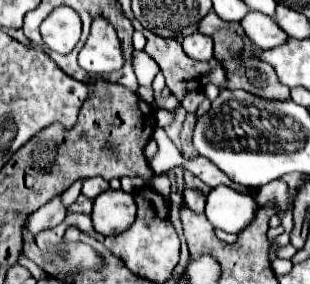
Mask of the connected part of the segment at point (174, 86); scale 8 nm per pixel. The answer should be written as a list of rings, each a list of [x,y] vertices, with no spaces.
[[[134,24],[136,30],[142,30],[146,36],[146,52],[158,62],[160,72],[166,78],[166,86],[170,88],[172,94],[178,96],[178,100],[182,100],[186,96],[186,92],[192,88],[192,84],[188,82],[198,82],[200,76],[204,74],[212,74],[214,82],[224,88],[226,84],[226,76],[224,76],[224,68],[220,66],[220,62],[216,58],[212,58],[210,62],[194,62],[192,58],[186,56],[186,52],[182,50],[180,42],[174,38],[160,38],[156,34],[152,34],[150,30],[142,28],[140,24]]]

